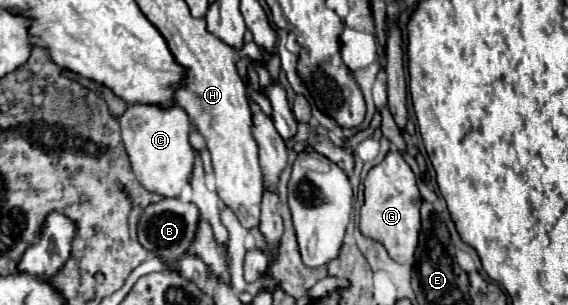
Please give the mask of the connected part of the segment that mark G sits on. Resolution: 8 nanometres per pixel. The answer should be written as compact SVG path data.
M390 150L364 180L364 204L360 210L362 234L382 242L396 262L412 262L420 234L420 202L422 196L410 164L398 150Z

